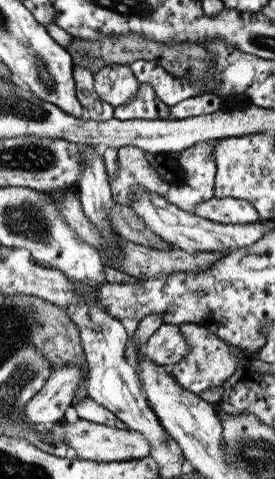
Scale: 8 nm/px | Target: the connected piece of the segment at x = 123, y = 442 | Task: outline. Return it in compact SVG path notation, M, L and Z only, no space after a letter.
M79 419L75 424L64 424L64 442L72 447L77 457L94 462L122 462L144 458L151 453L151 442L141 433L134 430L119 430L116 427L104 426L96 422Z

